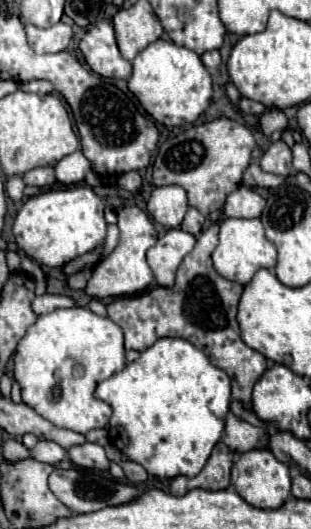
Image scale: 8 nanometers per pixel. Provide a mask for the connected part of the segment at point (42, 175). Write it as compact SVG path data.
M35 167L23 175L25 185L35 185L35 187L51 187L55 183L55 173L53 167Z

